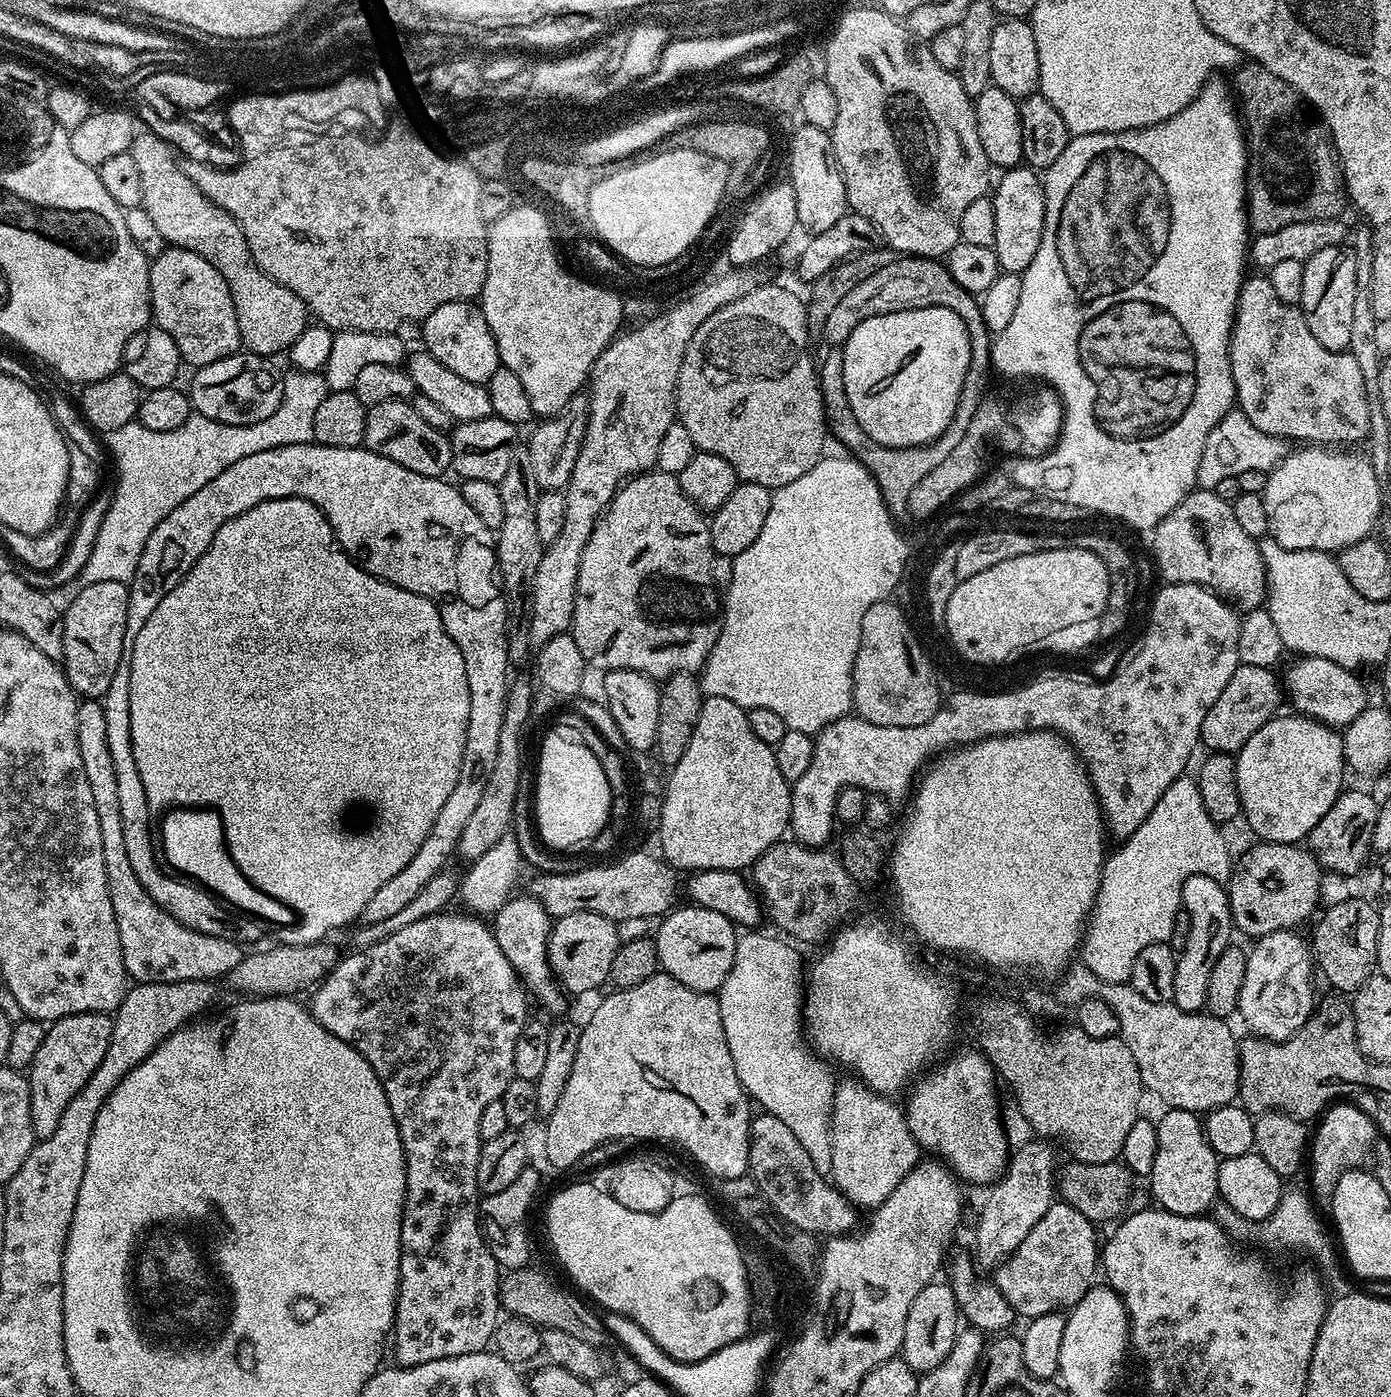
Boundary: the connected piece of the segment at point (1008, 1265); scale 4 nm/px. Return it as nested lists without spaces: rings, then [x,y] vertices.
[[[1054,1202],[1050,1210],[1046,1210],[1043,1218],[1036,1223],[1034,1230],[1022,1238],[1022,1244],[1012,1252],[1012,1255],[999,1265],[994,1272],[994,1283],[998,1290],[1010,1302],[1017,1317],[1031,1318],[1050,1314],[1064,1309],[1072,1309],[1080,1299],[1094,1287],[1095,1276],[1098,1276],[1098,1240],[1096,1244],[1097,1225],[1078,1214],[1074,1206],[1063,1202]]]

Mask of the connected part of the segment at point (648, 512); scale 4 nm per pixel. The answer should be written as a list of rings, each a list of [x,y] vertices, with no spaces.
[[[653,470],[632,477],[623,488],[616,491],[614,498],[608,503],[608,509],[597,523],[596,529],[590,534],[586,542],[586,550],[582,550],[582,562],[578,566],[576,579],[570,635],[574,638],[574,642],[578,642],[578,650],[582,650],[585,665],[592,667],[593,664],[604,672],[634,670],[652,677],[657,682],[663,682],[679,672],[699,673],[714,650],[714,642],[718,642],[722,619],[722,596],[716,585],[712,583],[713,555],[712,530],[709,521],[705,513],[697,508],[690,498],[686,498],[679,479],[673,473]]]

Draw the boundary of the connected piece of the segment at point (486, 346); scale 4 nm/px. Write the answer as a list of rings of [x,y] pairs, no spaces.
[[[470,300],[446,302],[446,306],[438,306],[434,314],[430,314],[422,322],[424,328],[423,347],[446,370],[454,370],[466,382],[478,382],[487,385],[494,370],[501,368],[498,346],[494,342],[494,334],[490,326],[486,326],[486,318],[482,314],[479,303]]]

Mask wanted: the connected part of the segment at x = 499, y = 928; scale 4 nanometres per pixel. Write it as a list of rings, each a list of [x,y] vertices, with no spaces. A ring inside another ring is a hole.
[[[516,894],[496,911],[495,916],[491,917],[490,927],[496,935],[498,946],[502,946],[502,954],[506,954],[506,958],[514,966],[520,983],[530,993],[531,999],[535,1003],[537,1000],[546,1011],[560,1014],[563,1013],[560,1011],[564,1008],[566,993],[557,984],[548,961],[548,939],[552,933],[553,923],[553,917],[548,915],[548,911],[534,897],[530,894],[524,896]]]

